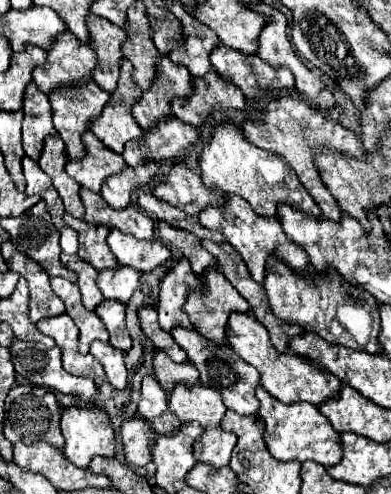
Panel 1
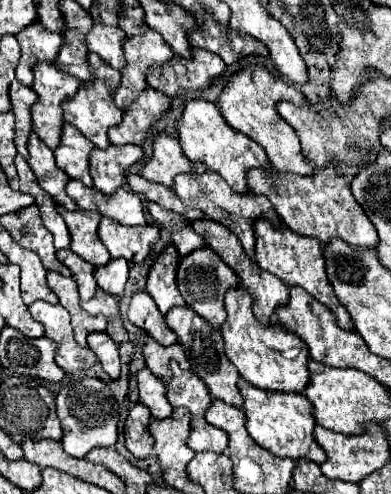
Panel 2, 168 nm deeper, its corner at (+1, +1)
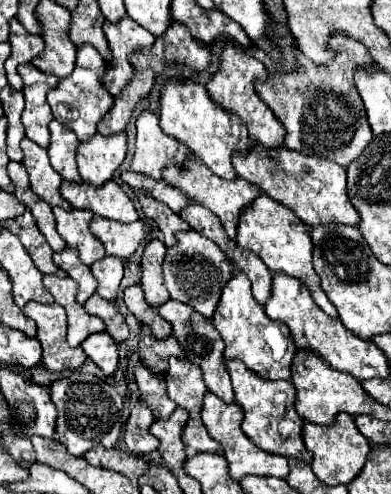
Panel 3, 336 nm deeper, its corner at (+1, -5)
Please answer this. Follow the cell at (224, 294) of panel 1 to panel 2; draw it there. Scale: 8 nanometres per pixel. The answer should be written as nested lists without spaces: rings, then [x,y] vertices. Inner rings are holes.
[[[206,246],[180,258],[178,272],[176,272],[176,284],[186,304],[194,312],[198,312],[204,320],[208,320],[214,328],[220,328],[220,324],[226,320],[224,294],[228,288],[238,286],[238,278],[236,278],[236,272],[212,248]]]

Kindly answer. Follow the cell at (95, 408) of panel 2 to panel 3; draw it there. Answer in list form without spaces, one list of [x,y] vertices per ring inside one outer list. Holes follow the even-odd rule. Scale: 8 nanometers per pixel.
[[[72,372],[68,378],[58,380],[50,386],[50,396],[58,408],[56,438],[68,448],[72,456],[80,458],[92,450],[92,446],[100,444],[104,448],[114,448],[122,430],[122,398],[112,384],[94,374]]]

